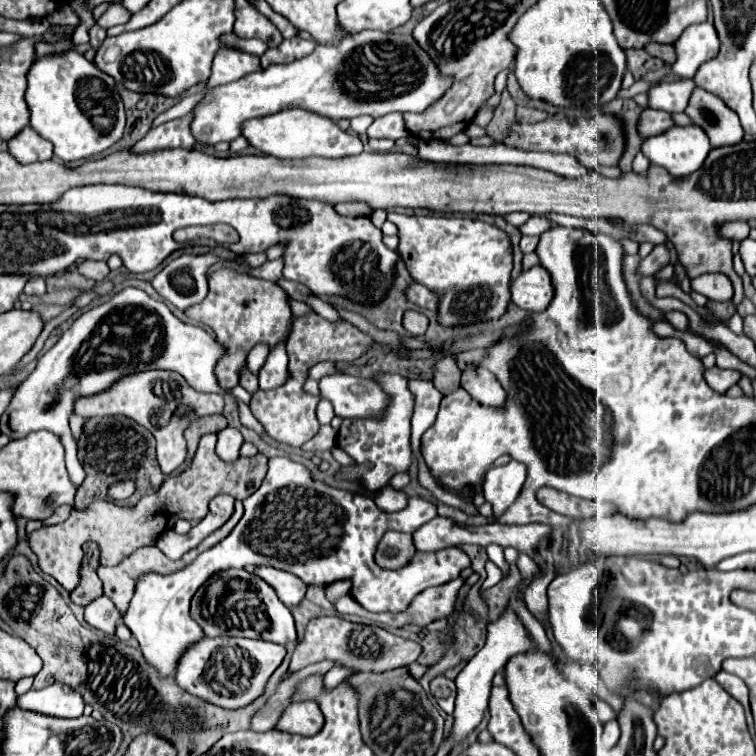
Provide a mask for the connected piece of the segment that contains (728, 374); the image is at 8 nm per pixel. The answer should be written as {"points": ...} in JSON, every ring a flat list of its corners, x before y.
{"points":[[720,367,704,369,704,375,706,375,706,383,712,389,716,389,718,393,724,393,730,385,738,383,738,379,742,377,738,371,726,371,726,369,720,369]]}

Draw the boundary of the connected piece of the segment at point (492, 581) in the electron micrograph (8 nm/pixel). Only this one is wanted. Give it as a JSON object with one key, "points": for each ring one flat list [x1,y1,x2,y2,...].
{"points":[[490,560,486,561,485,569,487,572,487,578,482,585,482,591,493,587,502,580,502,571]]}

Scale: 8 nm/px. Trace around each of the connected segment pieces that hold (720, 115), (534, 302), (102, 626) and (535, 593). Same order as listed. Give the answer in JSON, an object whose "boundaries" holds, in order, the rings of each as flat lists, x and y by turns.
{"boundaries":[[[700,87,692,91,684,113,706,131,712,147,724,147,742,141,744,131,736,113,732,113,732,109,728,109,716,95]],[[536,265,528,271,522,271,512,287,512,301,526,311,544,311,550,305,550,299,554,297,554,285,550,281,550,273]],[[102,595,84,607,84,619,88,625,92,625,108,635,114,635,116,621,120,619,120,613,116,611,114,603]],[[552,573,536,579,532,585,526,587,526,607,528,611,544,625,544,627,550,627,550,621,548,621,548,595,546,595,546,589,552,581]]]}

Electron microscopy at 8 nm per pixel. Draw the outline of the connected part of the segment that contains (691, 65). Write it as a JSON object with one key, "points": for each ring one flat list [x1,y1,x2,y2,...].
{"points":[[704,21,686,27,674,47,678,55,676,63,669,67,663,65,660,70,648,73,643,80,655,82,669,74,678,75,682,79,692,79,700,63,716,57,716,53,720,51,720,41,712,21]]}

